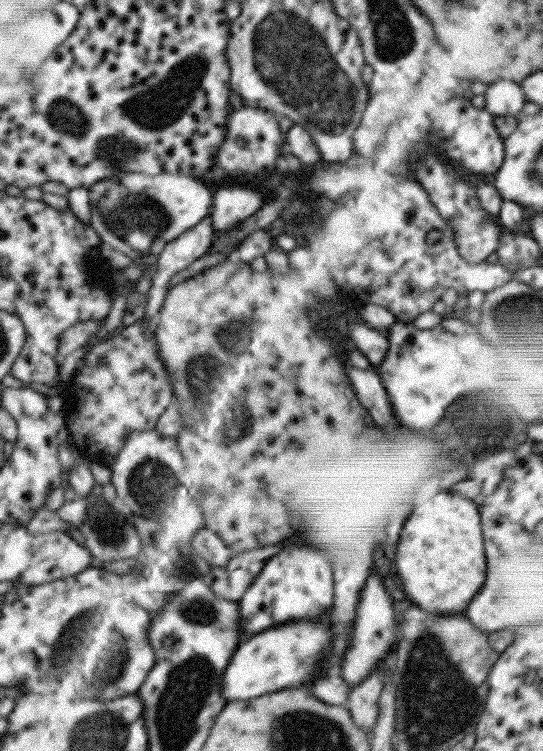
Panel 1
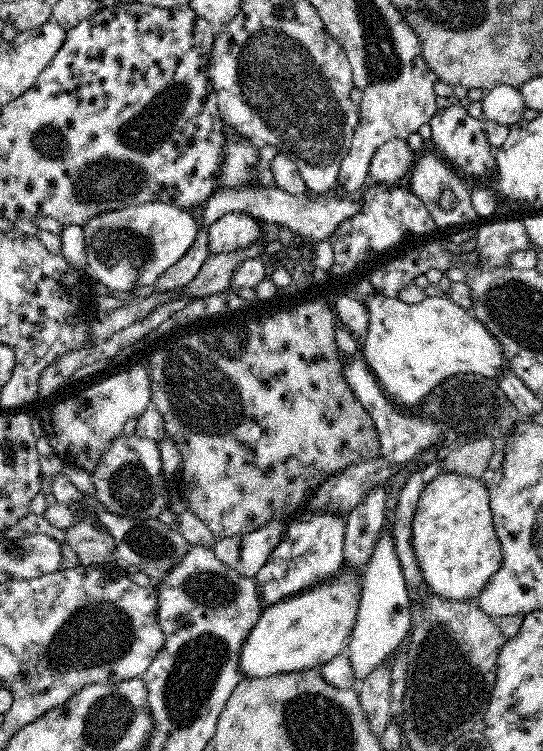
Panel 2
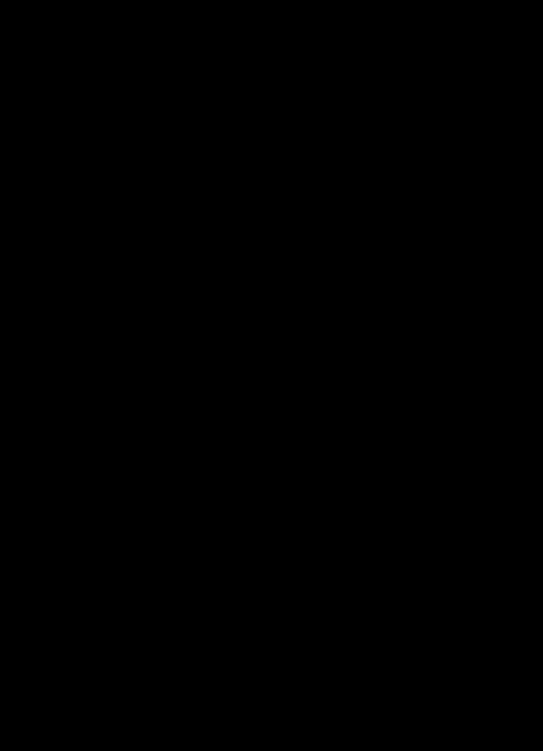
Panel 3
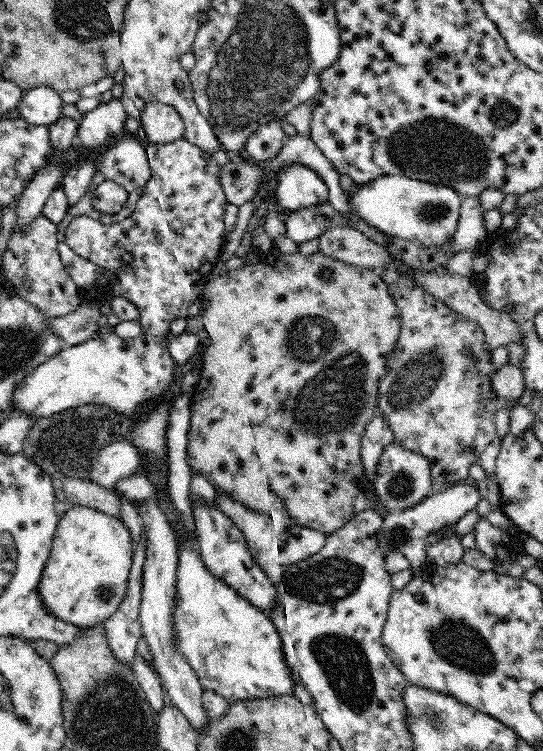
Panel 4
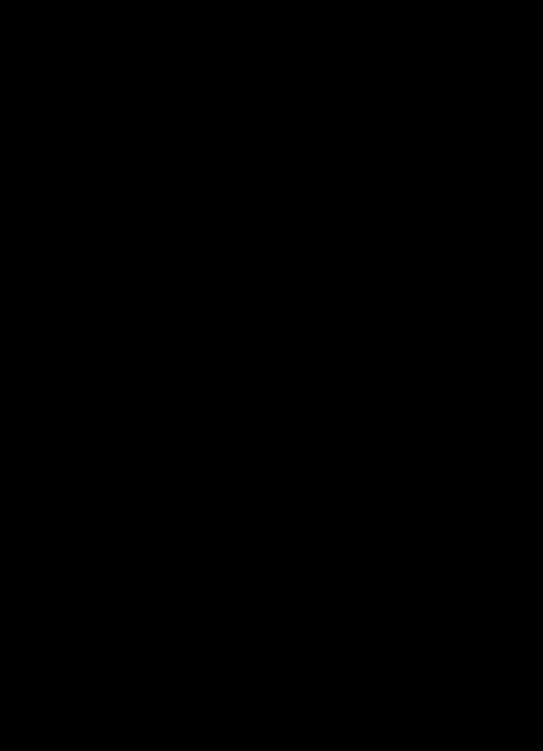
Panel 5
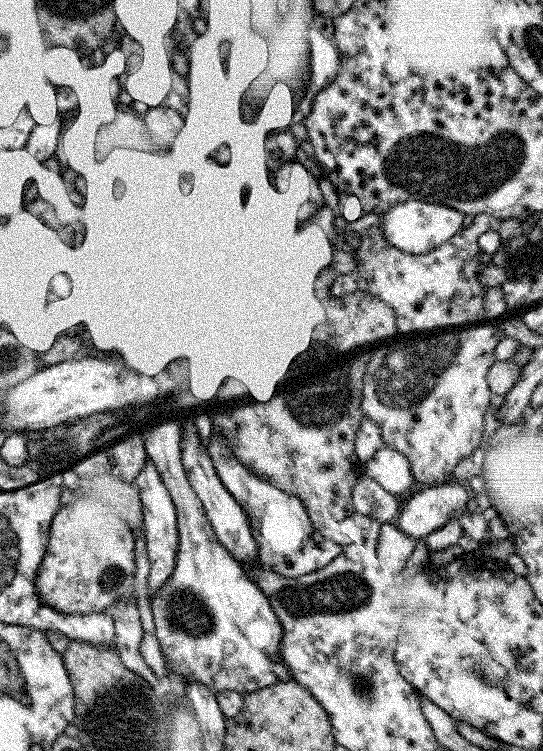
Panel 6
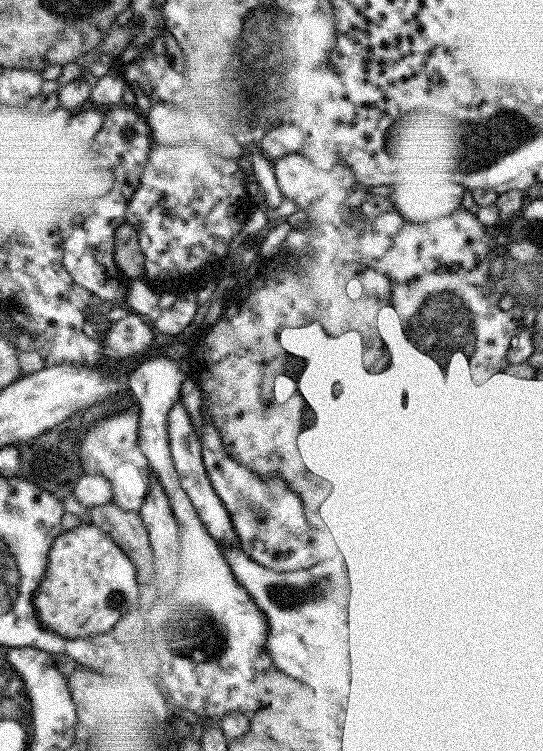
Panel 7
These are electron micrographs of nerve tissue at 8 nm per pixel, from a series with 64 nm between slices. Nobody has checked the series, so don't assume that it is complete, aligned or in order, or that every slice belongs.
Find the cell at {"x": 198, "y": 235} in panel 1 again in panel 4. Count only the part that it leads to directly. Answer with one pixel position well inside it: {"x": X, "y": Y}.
{"x": 241, "y": 182}

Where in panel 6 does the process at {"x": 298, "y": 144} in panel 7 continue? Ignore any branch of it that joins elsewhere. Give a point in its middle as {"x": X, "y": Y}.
{"x": 281, "y": 147}

